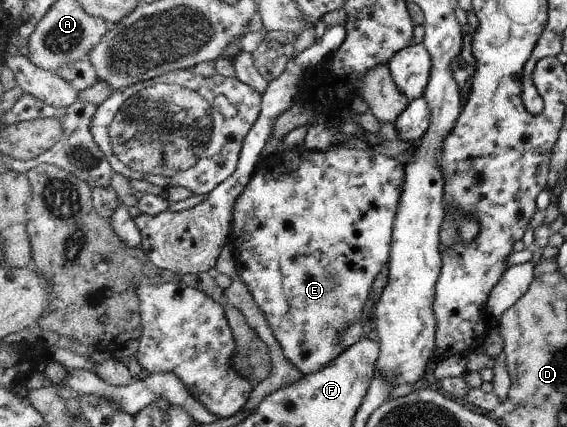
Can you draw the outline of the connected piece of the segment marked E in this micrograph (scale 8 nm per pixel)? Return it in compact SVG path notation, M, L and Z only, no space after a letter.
M302 144L261 159L251 181L237 197L229 241L239 262L236 274L247 284L283 355L304 376L329 366L346 349L339 345L342 332L360 321L377 273L390 262L391 231L393 221L397 221L405 177L403 163L370 147L311 151Z

